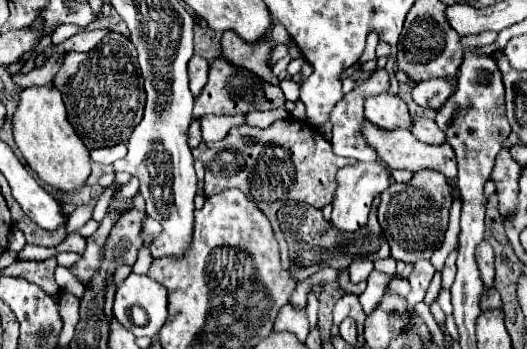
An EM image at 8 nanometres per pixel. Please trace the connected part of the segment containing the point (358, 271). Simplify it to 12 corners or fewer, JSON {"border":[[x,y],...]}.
{"border":[[355,260],[349,266],[351,282],[367,280],[373,262]]}

